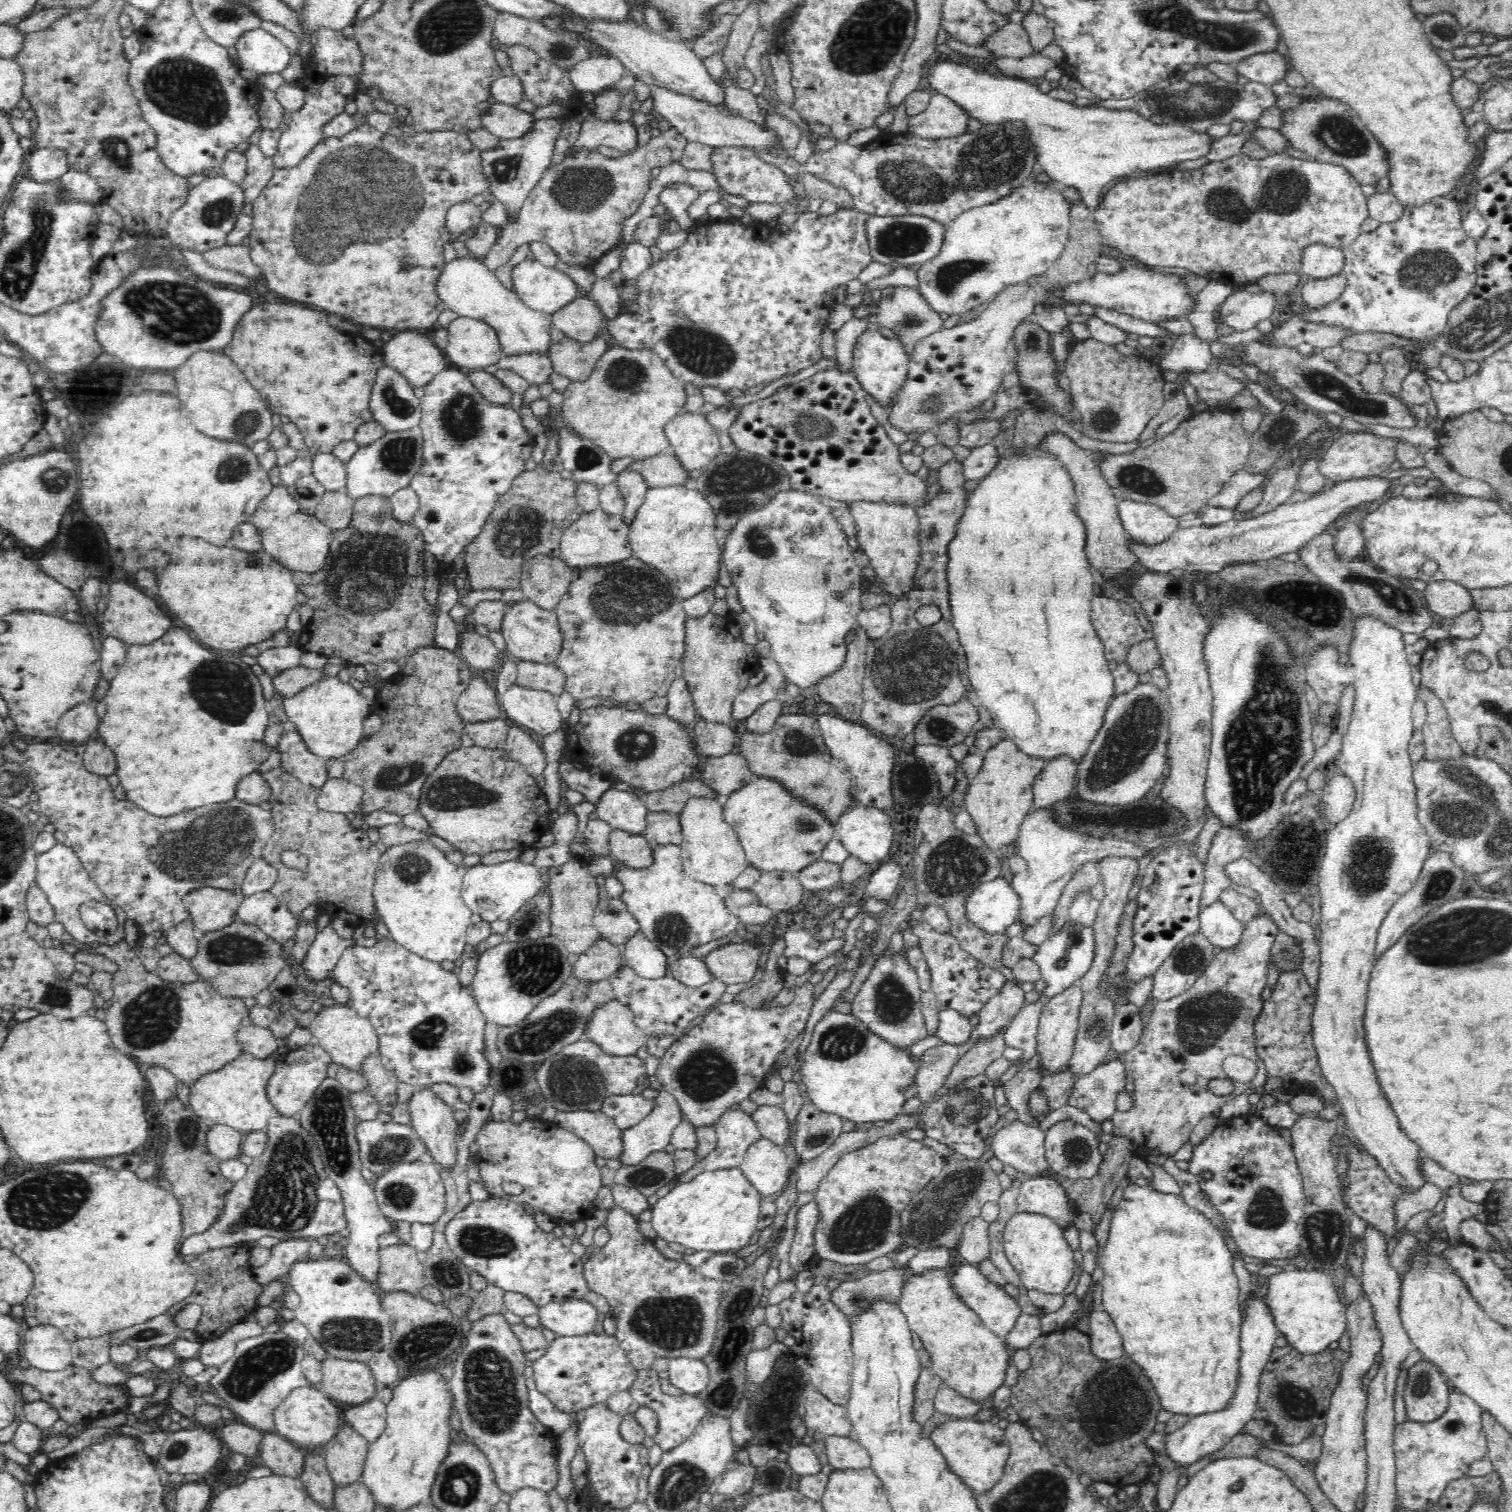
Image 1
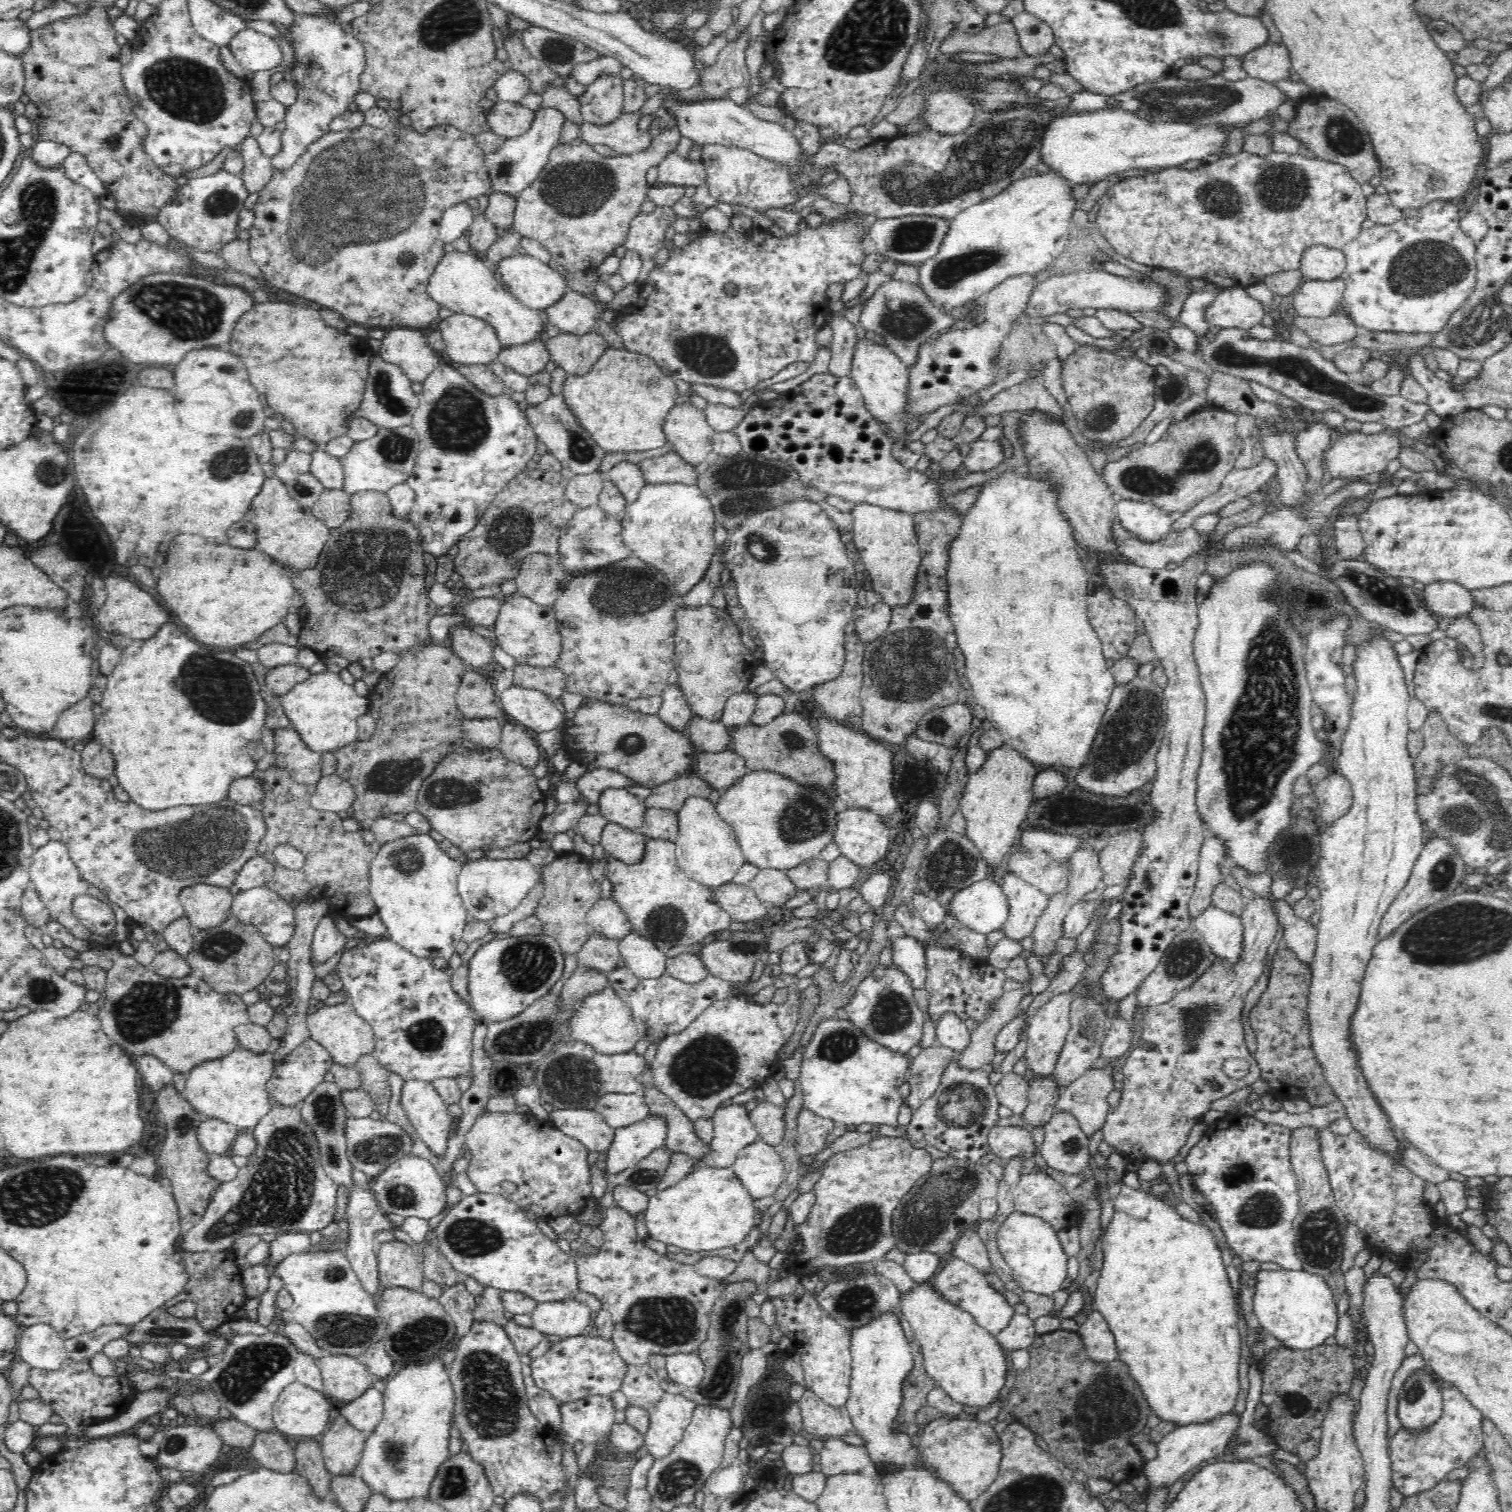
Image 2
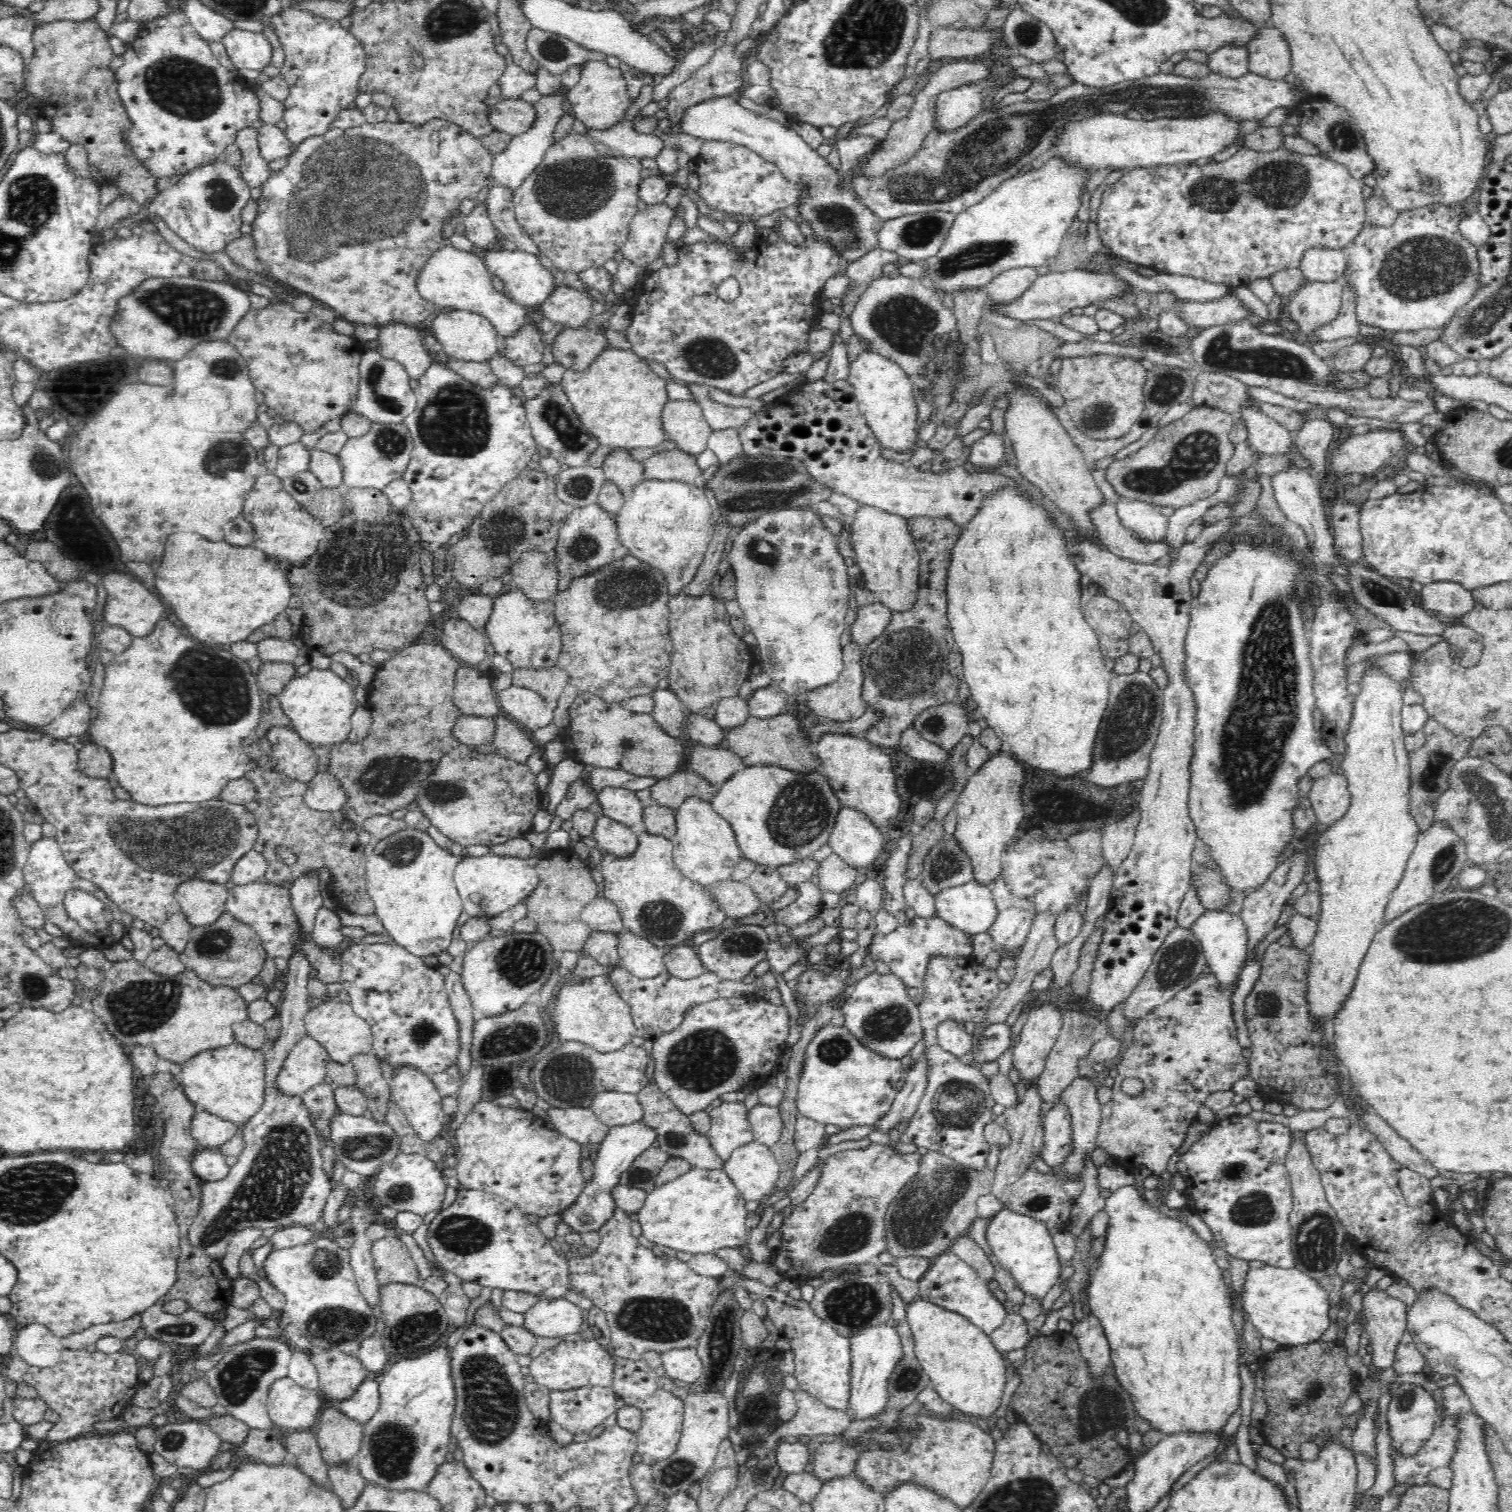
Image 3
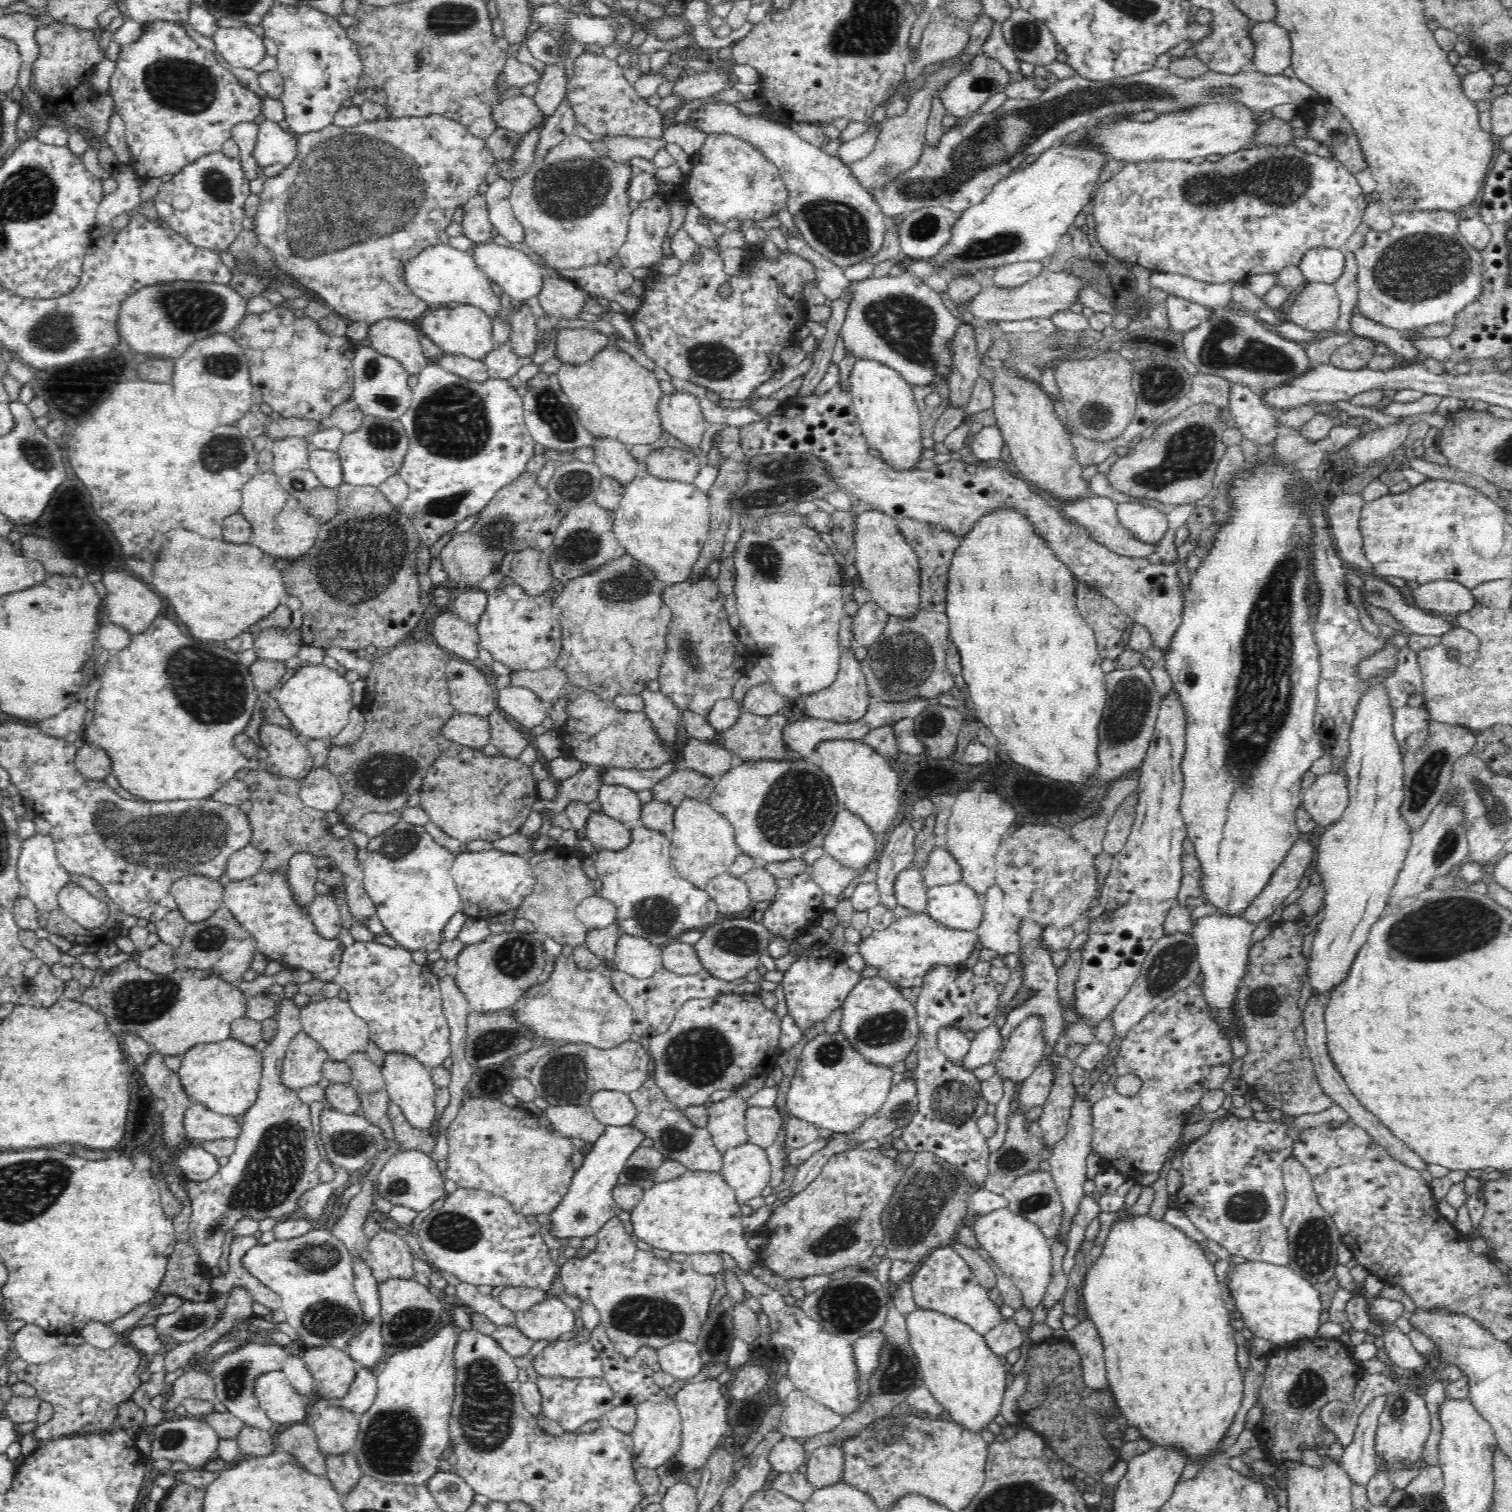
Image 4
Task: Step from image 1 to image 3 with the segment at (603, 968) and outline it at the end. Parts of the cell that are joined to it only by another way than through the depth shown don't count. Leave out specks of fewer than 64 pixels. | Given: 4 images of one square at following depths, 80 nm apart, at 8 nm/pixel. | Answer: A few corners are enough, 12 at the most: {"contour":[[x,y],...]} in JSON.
{"contour":[[591,930],[581,952],[619,966],[617,932]]}

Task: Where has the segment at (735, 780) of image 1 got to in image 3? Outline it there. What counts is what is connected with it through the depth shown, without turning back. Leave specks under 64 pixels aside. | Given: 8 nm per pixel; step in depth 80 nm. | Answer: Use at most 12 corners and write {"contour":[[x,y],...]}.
{"contour":[[722,745],[692,746],[691,771],[722,784],[744,767],[741,758]]}

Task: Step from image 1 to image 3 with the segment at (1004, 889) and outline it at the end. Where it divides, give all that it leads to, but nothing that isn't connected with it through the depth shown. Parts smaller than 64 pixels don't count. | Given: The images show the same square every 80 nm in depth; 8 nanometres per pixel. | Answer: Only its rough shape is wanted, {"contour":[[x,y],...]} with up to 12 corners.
{"contour":[[973,880],[941,888],[935,916],[968,934],[995,915],[989,887]]}

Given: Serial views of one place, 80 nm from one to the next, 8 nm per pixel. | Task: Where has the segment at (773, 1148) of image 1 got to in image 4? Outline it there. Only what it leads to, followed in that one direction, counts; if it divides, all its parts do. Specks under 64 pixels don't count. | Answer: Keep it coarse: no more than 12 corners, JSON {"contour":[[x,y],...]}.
{"contour":[[746,1142],[723,1154],[719,1174],[742,1206],[765,1195],[772,1171]]}

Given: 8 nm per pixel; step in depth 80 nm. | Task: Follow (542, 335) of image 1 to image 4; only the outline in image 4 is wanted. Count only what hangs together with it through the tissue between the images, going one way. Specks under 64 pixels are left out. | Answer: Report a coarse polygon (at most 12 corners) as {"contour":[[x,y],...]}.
{"contour":[[449,244],[401,264],[430,307],[468,303],[491,319],[500,297],[467,252]]}

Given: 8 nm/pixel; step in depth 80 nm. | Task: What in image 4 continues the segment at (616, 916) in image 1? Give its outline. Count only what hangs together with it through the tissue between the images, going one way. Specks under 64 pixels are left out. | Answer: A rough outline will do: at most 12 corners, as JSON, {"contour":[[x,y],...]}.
{"contour":[[598,894],[583,898],[577,919],[590,929],[616,922],[615,906]]}

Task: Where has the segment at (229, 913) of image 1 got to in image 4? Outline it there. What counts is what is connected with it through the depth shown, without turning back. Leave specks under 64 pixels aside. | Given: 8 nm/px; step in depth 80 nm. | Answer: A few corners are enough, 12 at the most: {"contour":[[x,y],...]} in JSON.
{"contour":[[190,873],[169,893],[188,923],[222,906],[222,884]]}

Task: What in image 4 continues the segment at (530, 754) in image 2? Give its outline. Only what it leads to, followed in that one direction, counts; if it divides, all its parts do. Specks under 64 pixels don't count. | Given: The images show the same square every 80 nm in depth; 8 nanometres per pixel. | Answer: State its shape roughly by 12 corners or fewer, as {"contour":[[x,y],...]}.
{"contour":[[498,710],[485,719],[491,744],[500,754],[518,758],[531,743]]}

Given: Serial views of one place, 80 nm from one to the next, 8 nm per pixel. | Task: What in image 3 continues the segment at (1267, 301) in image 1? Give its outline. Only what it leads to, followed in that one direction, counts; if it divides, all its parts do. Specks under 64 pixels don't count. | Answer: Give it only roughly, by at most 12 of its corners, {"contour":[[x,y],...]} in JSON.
{"contour":[[1232,291],[1214,302],[1177,299],[1189,329],[1257,320]]}

